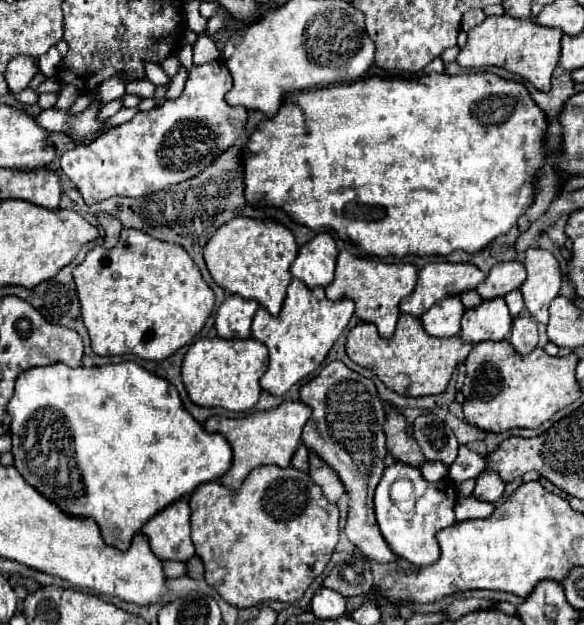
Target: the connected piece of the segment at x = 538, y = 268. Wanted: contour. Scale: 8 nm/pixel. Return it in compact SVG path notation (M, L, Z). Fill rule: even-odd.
M531 247L525 251L523 265L527 269L527 281L521 287L525 307L537 323L547 325L549 321L549 303L559 295L561 287L561 269L551 251Z

